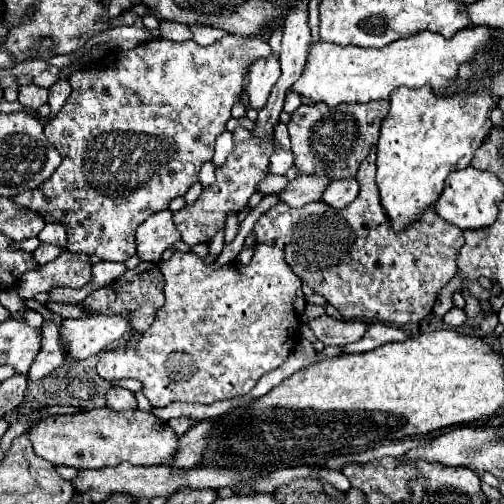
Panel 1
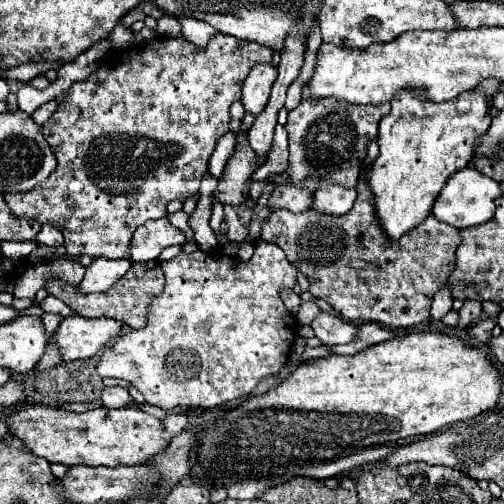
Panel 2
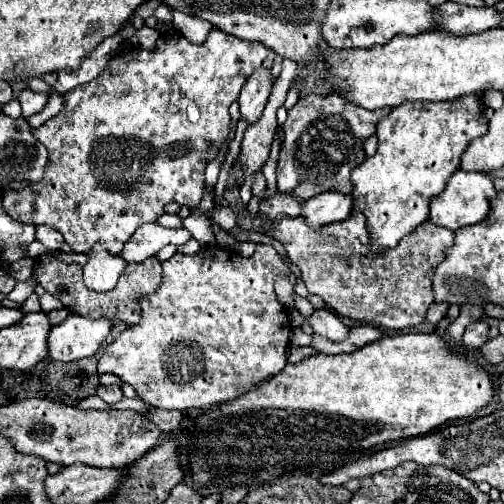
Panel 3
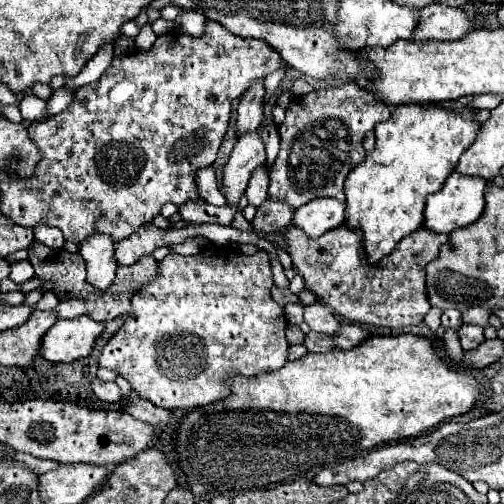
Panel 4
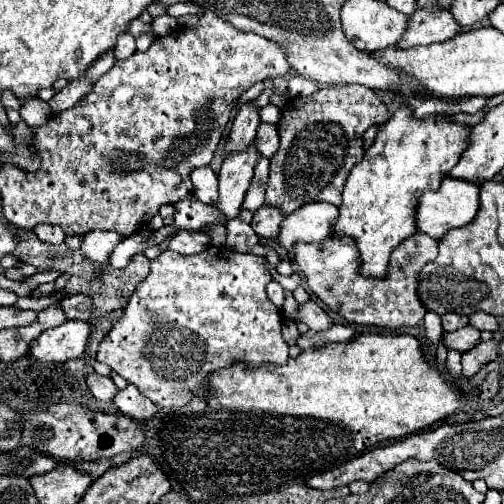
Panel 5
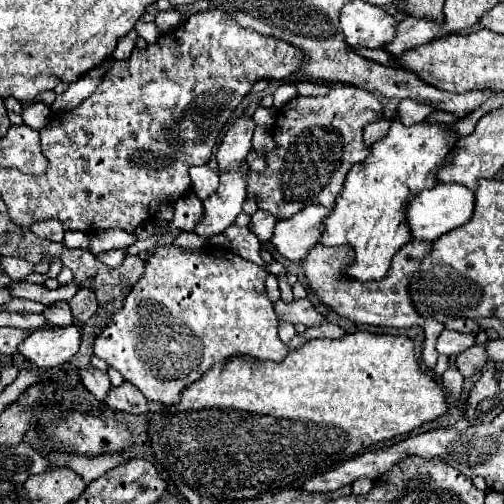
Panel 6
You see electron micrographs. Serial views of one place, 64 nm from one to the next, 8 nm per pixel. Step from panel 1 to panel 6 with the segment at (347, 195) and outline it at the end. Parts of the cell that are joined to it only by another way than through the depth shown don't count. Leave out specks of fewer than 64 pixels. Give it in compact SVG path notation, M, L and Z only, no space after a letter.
M308 206L304 210L300 210L296 216L288 218L288 220L280 220L276 226L274 226L274 236L270 238L270 244L272 248L284 256L286 260L290 262L302 262L308 252L314 248L316 240L320 238L320 222L324 220L324 216L328 216L328 208L320 208L320 206Z

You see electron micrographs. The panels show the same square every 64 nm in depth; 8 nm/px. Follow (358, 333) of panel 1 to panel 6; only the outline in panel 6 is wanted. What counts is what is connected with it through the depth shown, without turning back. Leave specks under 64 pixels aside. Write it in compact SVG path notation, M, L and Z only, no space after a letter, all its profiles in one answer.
M306 298L292 300L292 302L276 300L274 312L276 312L278 320L286 320L286 322L292 322L292 324L302 322L304 326L316 326L316 324L324 322L324 318L314 310L310 300L306 300Z

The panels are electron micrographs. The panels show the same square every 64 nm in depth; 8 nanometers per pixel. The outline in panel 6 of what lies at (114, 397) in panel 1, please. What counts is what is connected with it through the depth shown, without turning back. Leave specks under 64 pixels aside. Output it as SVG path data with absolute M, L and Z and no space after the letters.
M86 366L80 372L80 378L82 378L82 384L88 392L92 392L98 400L104 400L104 396L108 394L108 388L112 388L110 380L108 380L108 374L106 372L100 372L96 370L94 366Z

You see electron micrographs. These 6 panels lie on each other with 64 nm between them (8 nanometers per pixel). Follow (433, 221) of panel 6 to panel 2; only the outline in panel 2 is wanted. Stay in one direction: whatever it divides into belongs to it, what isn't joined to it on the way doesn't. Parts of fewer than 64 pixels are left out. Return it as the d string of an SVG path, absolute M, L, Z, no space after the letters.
M472 166L462 168L460 172L456 172L454 176L448 178L446 186L442 188L440 196L436 198L434 206L432 206L432 216L440 222L446 222L458 230L462 228L470 228L470 226L478 226L488 222L494 216L494 200L502 196L500 184L492 182L492 178L484 176L482 172L478 172Z

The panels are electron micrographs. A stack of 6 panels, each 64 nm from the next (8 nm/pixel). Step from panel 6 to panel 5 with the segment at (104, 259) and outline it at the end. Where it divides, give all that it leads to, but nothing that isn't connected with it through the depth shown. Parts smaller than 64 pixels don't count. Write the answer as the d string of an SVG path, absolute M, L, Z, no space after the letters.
M146 232L124 238L124 240L114 248L114 252L108 256L108 264L110 264L112 268L124 268L124 266L128 266L130 258L132 258L134 254L142 254L142 252L144 252L146 240L148 240L148 234L146 234Z

